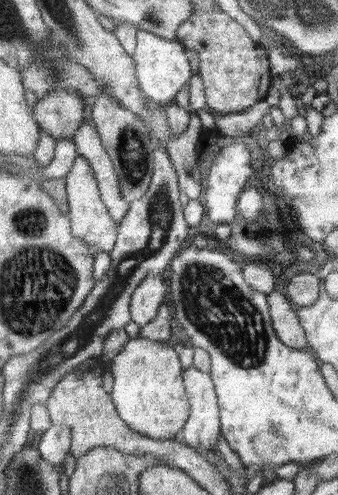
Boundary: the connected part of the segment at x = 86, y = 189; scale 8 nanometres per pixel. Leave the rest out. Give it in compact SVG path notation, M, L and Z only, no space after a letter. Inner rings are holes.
M79 155L74 169L67 176L70 201L70 217L73 220L73 232L78 238L84 239L96 253L100 251L112 252L119 240L119 224L112 216L96 176L90 159Z

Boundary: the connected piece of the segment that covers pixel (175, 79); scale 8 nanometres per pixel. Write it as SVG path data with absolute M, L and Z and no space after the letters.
M139 29L137 52L137 74L144 93L154 105L167 107L176 101L180 90L192 80L192 64L186 56L186 46L180 41L172 42L159 34Z

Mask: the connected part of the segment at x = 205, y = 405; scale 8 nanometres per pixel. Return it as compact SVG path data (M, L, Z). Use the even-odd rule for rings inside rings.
M192 366L185 370L185 383L191 399L191 418L186 423L181 439L208 453L217 451L221 424L214 380L208 373Z

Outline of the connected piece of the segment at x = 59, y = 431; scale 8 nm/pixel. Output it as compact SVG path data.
M68 424L54 425L46 431L39 444L44 458L58 467L62 466L72 451L72 432L72 427Z

